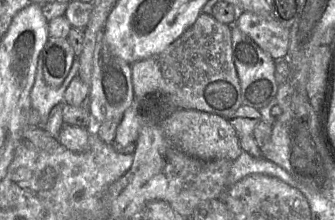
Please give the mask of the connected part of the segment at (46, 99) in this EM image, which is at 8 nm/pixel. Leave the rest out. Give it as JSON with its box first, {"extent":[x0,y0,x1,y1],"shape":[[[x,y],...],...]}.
{"extent":[30,54,80,131],"shape":[[[41,54],[38,57],[35,82],[31,90],[30,99],[31,107],[36,110],[41,118],[38,127],[40,130],[46,131],[46,122],[48,120],[50,111],[59,103],[63,102],[64,94],[70,85],[73,78],[77,75],[80,66],[79,58],[75,57],[72,67],[65,78],[62,85],[58,88],[52,88],[46,84],[43,77],[43,57]]]}

